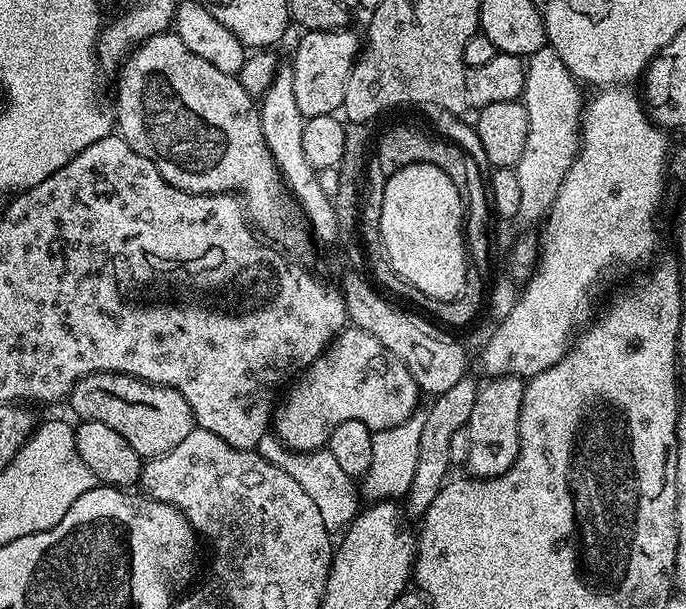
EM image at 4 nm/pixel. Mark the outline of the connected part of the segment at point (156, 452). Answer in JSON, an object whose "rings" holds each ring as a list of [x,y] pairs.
{"rings":[[[85,378],[74,385],[70,405],[79,413],[80,420],[106,422],[106,426],[117,428],[141,458],[165,456],[178,446],[178,442],[182,442],[182,438],[186,438],[186,434],[192,432],[194,421],[190,402],[186,402],[178,390],[131,378],[117,379],[117,384],[112,380],[115,379]]]}

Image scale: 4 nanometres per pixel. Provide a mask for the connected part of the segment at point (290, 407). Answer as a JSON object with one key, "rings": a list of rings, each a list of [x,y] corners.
{"rings":[[[355,326],[345,327],[329,344],[328,349],[309,368],[304,369],[293,384],[296,385],[288,393],[283,393],[282,403],[274,420],[274,432],[287,448],[292,448],[295,452],[314,452],[325,447],[334,426],[347,420],[357,420],[373,430],[398,426],[412,417],[417,411],[416,403],[422,399],[420,388],[403,362],[390,354],[386,346],[378,342],[378,338]]]}

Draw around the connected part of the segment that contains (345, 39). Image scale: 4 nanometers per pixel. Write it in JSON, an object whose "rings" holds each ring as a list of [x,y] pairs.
{"rings":[[[347,27],[342,30],[304,32],[297,42],[296,57],[290,61],[290,67],[294,78],[294,99],[304,117],[331,116],[343,109],[346,82],[362,47],[361,37],[356,37],[352,31],[351,27]]]}

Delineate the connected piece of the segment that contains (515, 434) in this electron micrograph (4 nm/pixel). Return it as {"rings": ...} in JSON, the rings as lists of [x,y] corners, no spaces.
{"rings":[[[493,376],[479,385],[477,401],[468,420],[470,434],[470,452],[467,471],[473,477],[485,480],[491,476],[501,476],[514,466],[520,449],[520,411],[524,397],[525,381],[519,376]]]}

